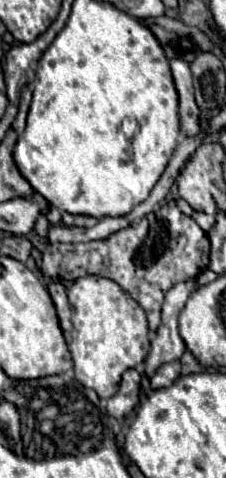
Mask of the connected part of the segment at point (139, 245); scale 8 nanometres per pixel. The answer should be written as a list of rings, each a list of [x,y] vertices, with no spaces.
[[[175,201],[165,203],[157,209],[159,215],[149,213],[139,223],[117,231],[109,239],[103,241],[87,241],[87,243],[49,243],[43,249],[43,273],[55,281],[75,281],[85,275],[99,275],[115,281],[121,285],[147,313],[149,321],[149,335],[153,339],[159,323],[161,323],[161,305],[167,289],[179,281],[187,281],[191,277],[197,277],[201,271],[209,265],[209,237],[205,237],[205,231],[185,213],[181,213],[175,205]]]

